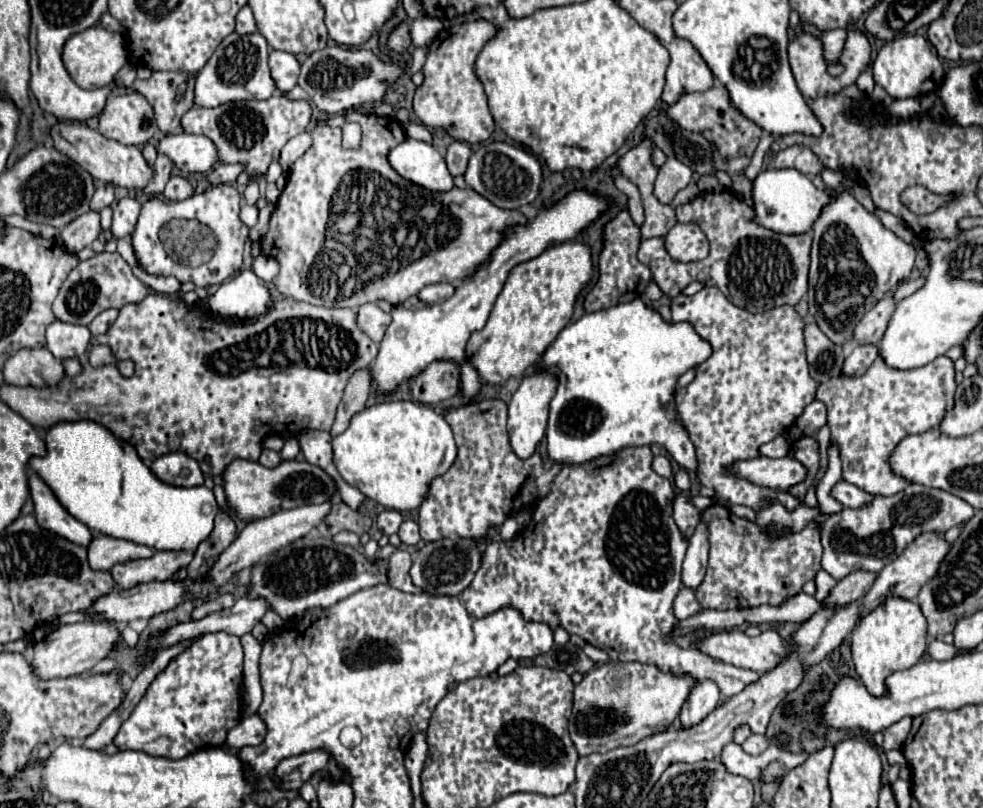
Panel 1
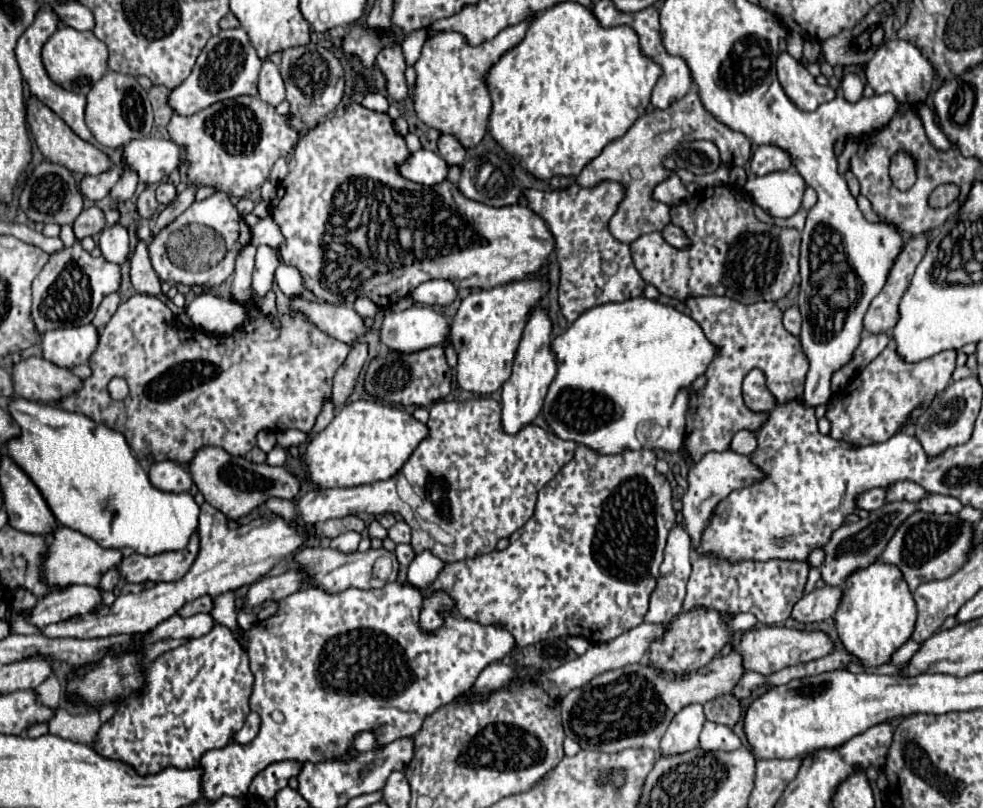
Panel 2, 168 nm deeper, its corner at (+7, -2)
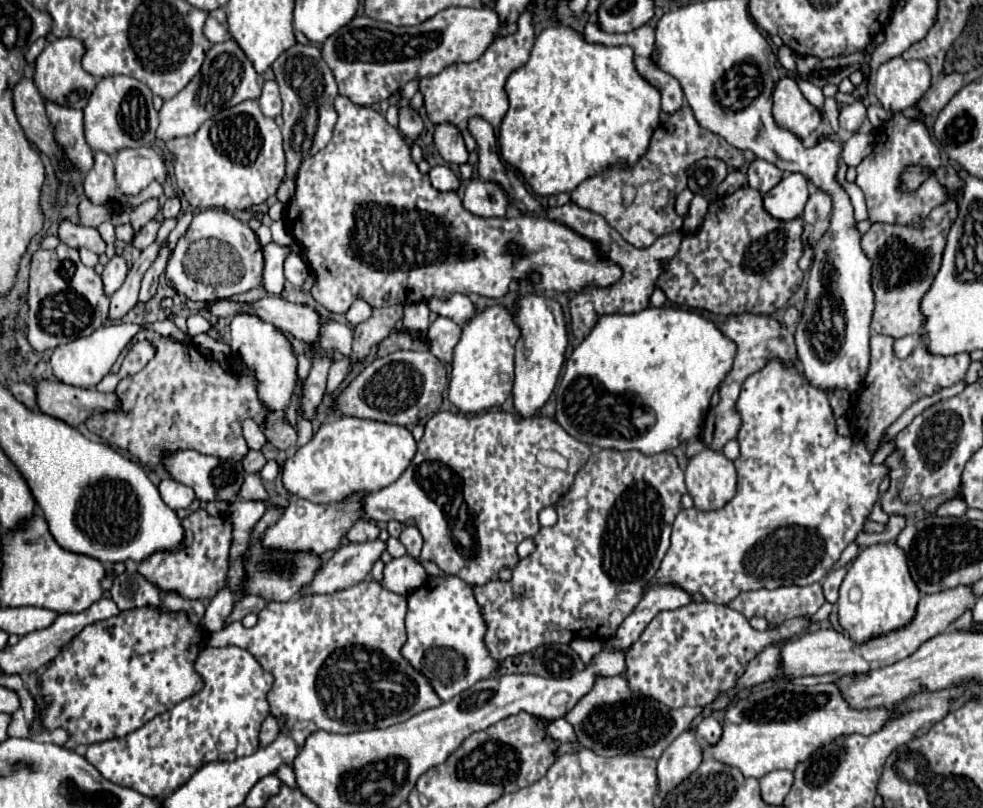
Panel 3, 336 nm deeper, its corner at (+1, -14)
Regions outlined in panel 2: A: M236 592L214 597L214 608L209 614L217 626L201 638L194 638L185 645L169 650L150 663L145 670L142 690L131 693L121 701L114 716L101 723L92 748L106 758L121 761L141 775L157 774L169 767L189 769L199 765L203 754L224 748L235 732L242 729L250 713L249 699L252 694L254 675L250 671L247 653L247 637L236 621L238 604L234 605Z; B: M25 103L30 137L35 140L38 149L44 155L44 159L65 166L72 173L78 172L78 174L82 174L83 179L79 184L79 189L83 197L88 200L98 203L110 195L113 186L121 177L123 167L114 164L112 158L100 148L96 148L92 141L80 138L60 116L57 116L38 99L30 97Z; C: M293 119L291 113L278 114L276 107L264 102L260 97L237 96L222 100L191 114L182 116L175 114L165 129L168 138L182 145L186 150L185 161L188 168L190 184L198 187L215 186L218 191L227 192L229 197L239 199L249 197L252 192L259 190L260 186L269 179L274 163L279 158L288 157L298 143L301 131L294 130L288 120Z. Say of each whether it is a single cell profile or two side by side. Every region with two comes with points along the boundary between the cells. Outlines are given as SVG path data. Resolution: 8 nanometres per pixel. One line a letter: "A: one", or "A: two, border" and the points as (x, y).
A: two, border (217, 623), (219, 622), (226, 627), (246, 651)
B: two, border (117, 165), (102, 173), (85, 175), (83, 177)
C: one

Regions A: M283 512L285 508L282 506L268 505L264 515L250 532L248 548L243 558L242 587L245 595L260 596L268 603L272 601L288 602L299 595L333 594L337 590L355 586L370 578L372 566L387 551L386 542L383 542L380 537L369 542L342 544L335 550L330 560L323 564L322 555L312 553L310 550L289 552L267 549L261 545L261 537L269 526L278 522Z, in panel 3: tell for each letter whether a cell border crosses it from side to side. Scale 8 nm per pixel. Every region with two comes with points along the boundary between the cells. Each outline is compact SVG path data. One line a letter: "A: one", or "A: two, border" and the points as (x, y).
A: two, border (323, 564), (309, 584), (300, 592), (301, 594)

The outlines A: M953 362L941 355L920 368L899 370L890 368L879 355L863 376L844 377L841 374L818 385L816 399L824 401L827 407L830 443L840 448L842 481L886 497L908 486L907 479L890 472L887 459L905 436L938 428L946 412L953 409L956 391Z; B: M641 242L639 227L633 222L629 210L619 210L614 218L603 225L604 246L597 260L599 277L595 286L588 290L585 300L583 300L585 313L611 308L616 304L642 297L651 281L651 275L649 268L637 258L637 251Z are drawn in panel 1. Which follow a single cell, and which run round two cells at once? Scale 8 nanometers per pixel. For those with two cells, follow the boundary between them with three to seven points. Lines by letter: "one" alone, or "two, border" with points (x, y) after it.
A: one
B: one

